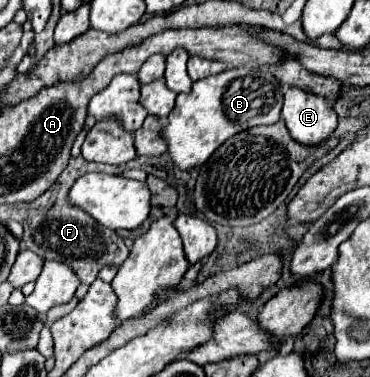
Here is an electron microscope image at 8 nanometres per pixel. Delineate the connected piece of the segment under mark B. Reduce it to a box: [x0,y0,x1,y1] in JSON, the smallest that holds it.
[161,67,283,171]

